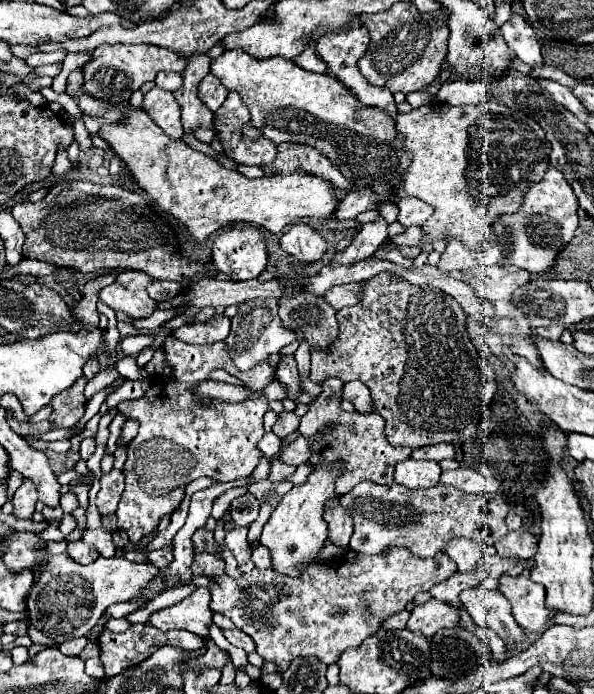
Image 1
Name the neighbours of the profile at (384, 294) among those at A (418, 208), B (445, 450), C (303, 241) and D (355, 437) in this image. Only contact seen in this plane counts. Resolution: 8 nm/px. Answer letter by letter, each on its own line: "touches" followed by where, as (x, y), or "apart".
A: apart
B: touches (432, 444)
C: apart
D: touches (384, 433)

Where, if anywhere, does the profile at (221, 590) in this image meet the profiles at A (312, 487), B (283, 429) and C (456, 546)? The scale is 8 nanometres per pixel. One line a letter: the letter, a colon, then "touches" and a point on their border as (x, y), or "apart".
A: touches (292, 576)
B: apart
C: touches (451, 559)

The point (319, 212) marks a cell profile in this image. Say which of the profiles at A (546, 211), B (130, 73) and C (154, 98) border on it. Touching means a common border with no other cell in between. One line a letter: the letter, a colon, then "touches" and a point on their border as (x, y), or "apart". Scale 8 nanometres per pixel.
A: apart
B: touches (97, 98)
C: touches (160, 126)

